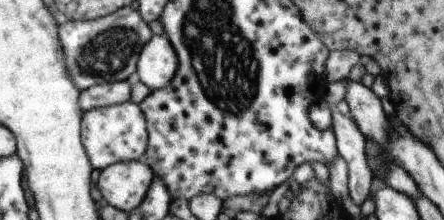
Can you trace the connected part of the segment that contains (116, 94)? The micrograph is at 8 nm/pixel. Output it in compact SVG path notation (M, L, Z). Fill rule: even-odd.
M126 80L91 86L79 93L79 105L83 112L88 112L93 108L104 108L130 101L131 85L132 81Z

